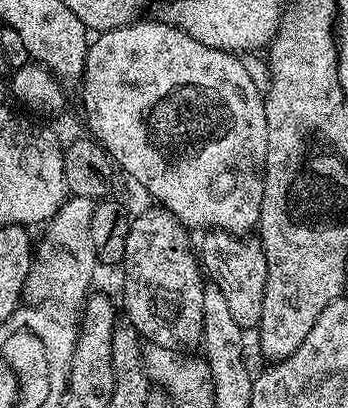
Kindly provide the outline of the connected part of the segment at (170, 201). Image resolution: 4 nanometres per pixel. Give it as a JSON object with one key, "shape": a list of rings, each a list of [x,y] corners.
{"shape":[[[139,19],[133,24],[125,24],[107,32],[95,35],[86,50],[86,69],[82,72],[82,108],[86,111],[86,124],[90,127],[89,135],[97,140],[113,163],[122,168],[139,184],[146,188],[151,201],[173,214],[187,229],[221,230],[233,232],[235,236],[253,233],[258,227],[262,199],[264,198],[264,177],[266,175],[266,151],[268,150],[268,126],[266,125],[266,101],[263,93],[258,92],[258,84],[254,76],[241,64],[239,57],[233,52],[216,50],[212,46],[204,46],[204,42],[196,42],[196,38],[188,38],[180,29],[162,23],[161,19]]]}

